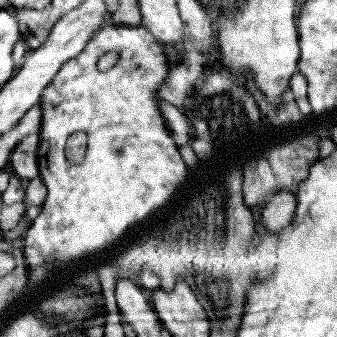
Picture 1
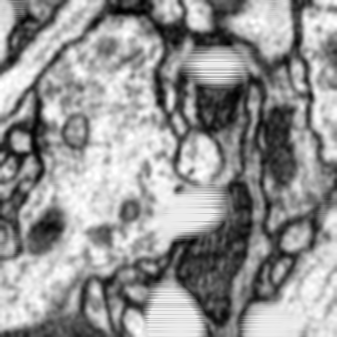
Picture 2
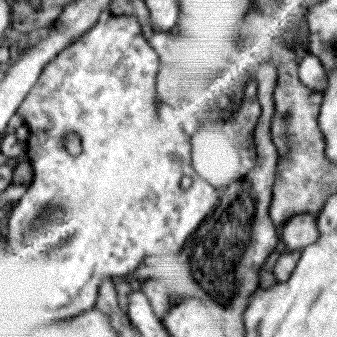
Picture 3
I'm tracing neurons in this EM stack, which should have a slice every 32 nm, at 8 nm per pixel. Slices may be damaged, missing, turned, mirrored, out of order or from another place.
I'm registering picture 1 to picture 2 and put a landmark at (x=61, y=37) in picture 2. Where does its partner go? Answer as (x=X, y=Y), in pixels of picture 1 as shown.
(x=62, y=53)

